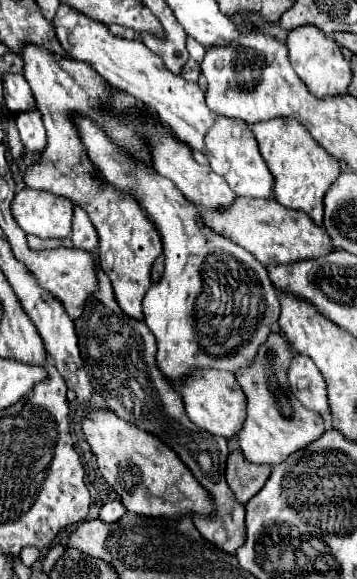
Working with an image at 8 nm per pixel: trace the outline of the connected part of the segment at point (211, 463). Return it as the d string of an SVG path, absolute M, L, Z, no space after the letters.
M99 276L99 290L89 298L83 316L75 320L75 330L79 336L85 372L89 374L95 392L105 398L109 410L113 410L119 418L137 428L143 428L145 432L151 432L177 452L177 456L195 474L203 488L209 490L217 506L215 518L193 516L195 528L219 550L235 554L245 540L245 506L235 500L231 488L225 482L225 460L229 454L227 440L223 436L203 432L191 424L185 414L181 394L155 364L155 336L151 336L151 330L147 324L143 324L143 320L127 318L123 314L107 276Z

